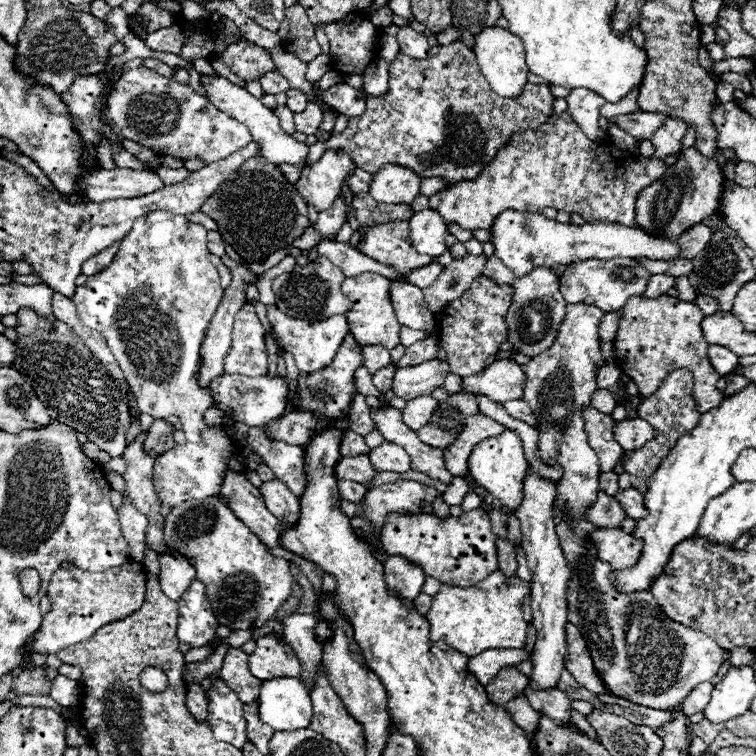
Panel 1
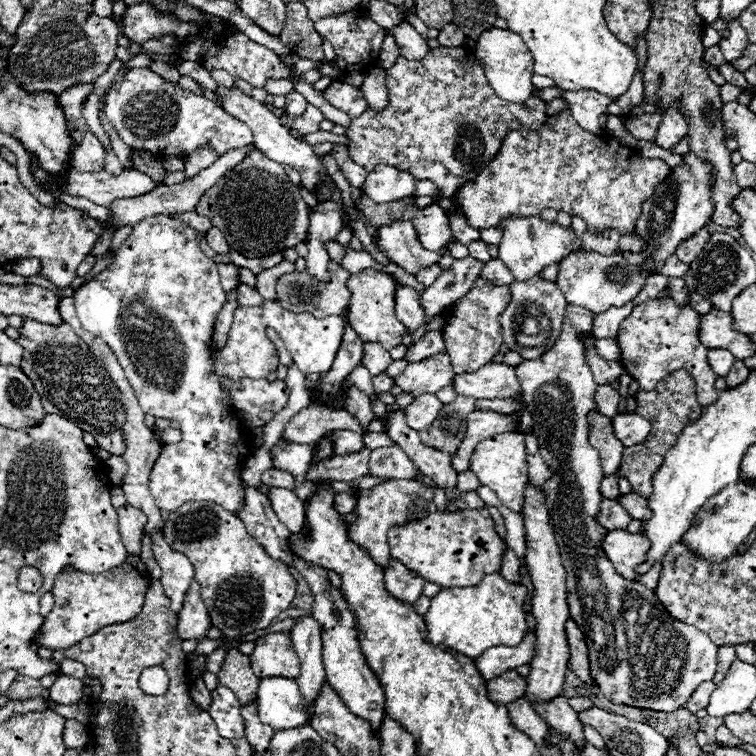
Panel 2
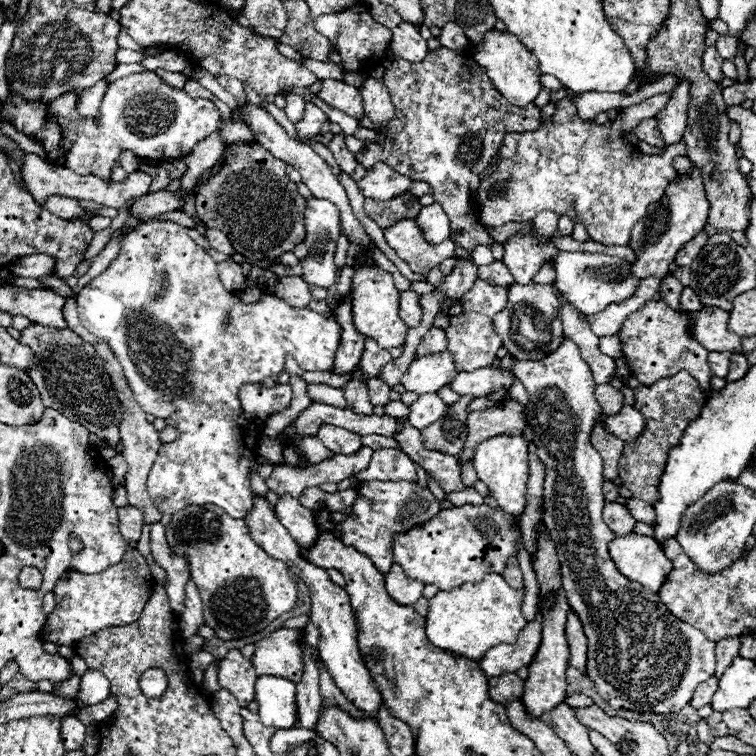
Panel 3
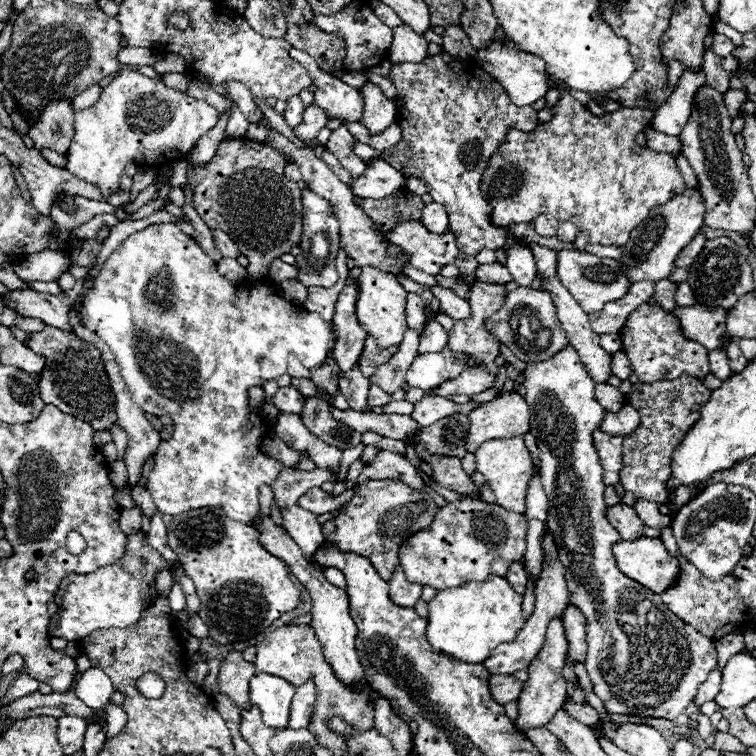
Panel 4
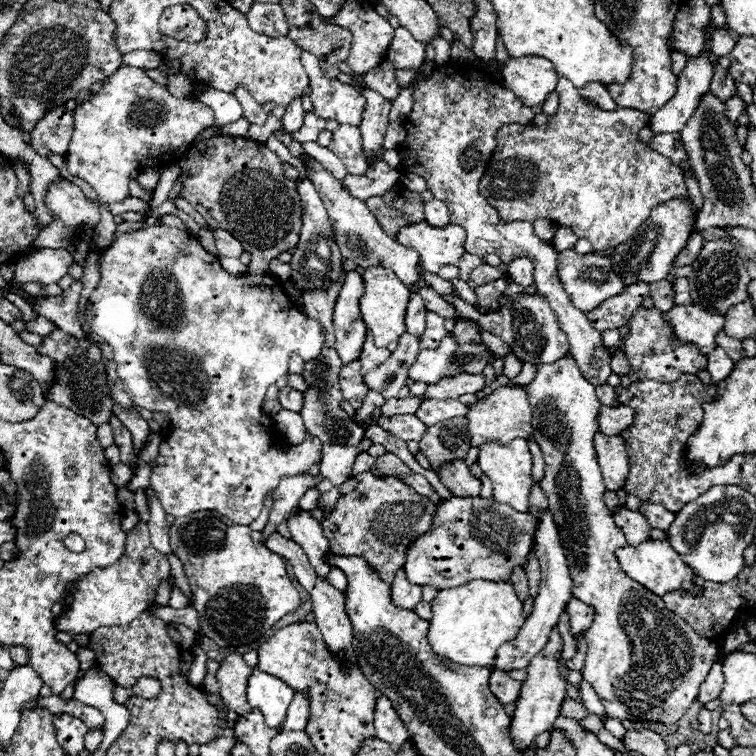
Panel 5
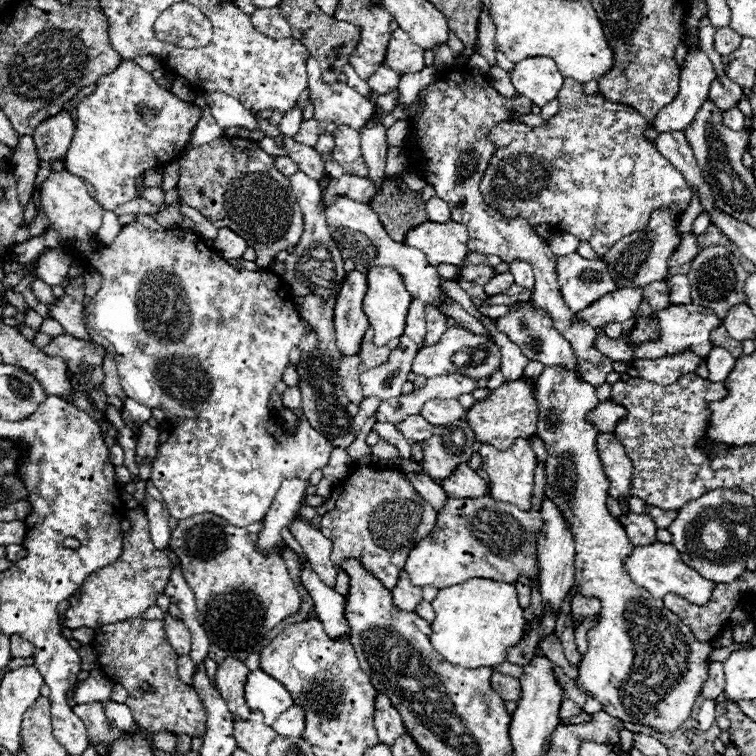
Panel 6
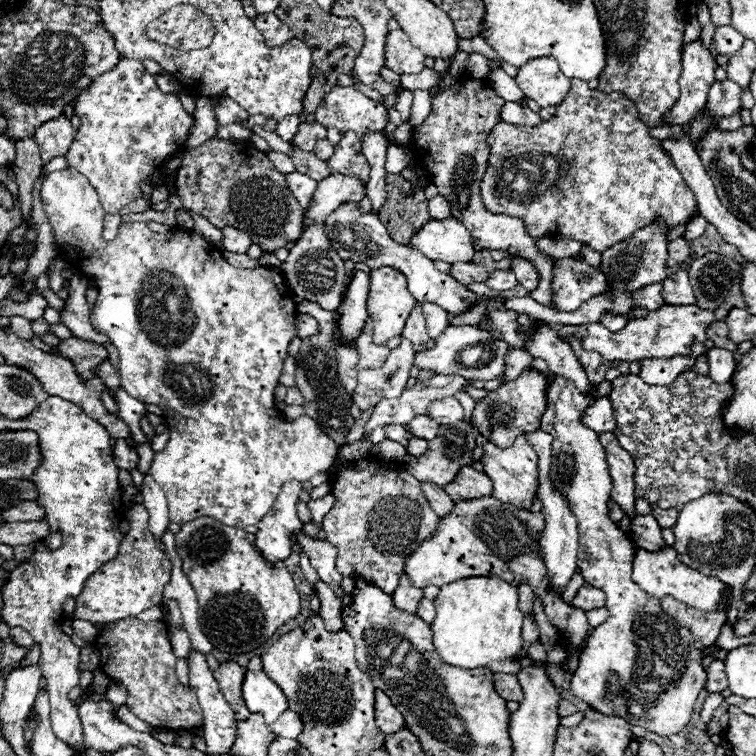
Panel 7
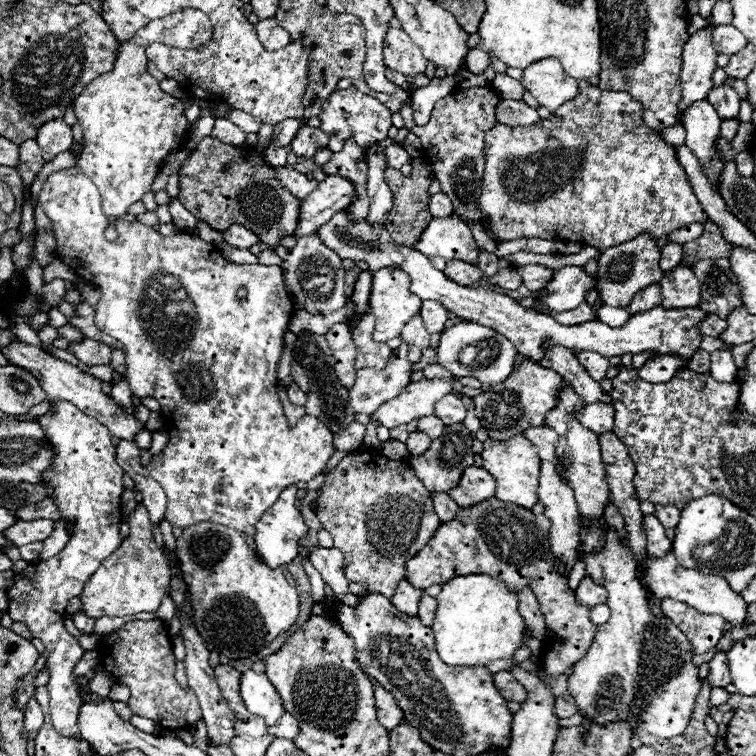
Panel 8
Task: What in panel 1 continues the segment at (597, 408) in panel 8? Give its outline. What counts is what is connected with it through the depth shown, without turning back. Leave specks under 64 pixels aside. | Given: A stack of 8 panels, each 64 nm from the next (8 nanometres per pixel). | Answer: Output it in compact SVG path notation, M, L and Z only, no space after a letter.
M624 418L620 422L614 422L614 440L624 450L642 448L654 436L656 436L656 430L642 418Z

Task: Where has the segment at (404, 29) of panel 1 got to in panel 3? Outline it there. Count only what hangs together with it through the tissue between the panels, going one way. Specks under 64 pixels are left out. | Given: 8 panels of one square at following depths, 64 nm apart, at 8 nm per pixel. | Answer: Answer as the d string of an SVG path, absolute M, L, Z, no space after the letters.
M402 22L400 26L396 26L392 30L392 42L390 42L390 50L394 58L404 58L408 62L418 62L424 60L428 54L428 46L426 40L420 36L420 32L408 24Z

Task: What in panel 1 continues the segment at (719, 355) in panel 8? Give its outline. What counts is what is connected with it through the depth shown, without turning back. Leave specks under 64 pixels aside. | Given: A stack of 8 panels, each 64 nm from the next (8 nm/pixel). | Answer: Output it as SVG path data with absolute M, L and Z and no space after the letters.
M710 346L708 350L708 358L710 358L710 364L712 368L720 374L720 376L726 376L730 370L734 370L734 366L738 364L738 356L734 356L728 348L724 346Z

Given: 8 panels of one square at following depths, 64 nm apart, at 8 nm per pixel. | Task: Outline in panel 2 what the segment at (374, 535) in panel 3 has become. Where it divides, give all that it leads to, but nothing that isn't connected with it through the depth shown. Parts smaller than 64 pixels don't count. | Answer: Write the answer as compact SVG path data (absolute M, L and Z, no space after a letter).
M388 480L374 488L360 490L356 500L356 520L348 524L348 538L362 546L372 560L384 568L384 564L390 562L390 548L388 548L388 528L396 524L406 524L412 520L422 520L432 514L432 488L424 486L416 480Z

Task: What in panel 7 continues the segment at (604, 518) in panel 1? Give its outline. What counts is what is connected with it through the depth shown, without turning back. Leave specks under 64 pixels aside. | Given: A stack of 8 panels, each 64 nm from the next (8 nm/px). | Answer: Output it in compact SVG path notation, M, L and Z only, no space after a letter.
M652 514L636 516L630 524L630 536L638 544L638 548L644 548L644 550L658 552L662 546L666 546L664 538L662 538L662 528L654 520Z

